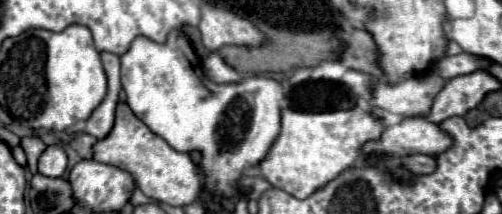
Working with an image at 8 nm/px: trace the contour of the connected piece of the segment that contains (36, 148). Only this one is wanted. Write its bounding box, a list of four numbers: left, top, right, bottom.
[20,136,44,172]

